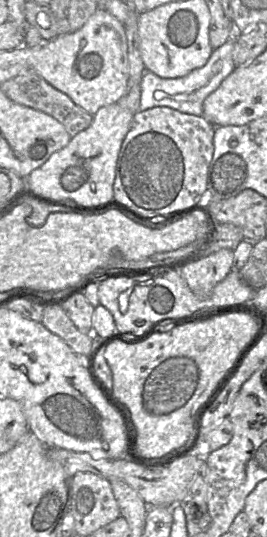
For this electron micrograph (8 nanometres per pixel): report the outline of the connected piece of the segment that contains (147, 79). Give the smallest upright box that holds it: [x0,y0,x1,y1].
[139,34,235,116]

